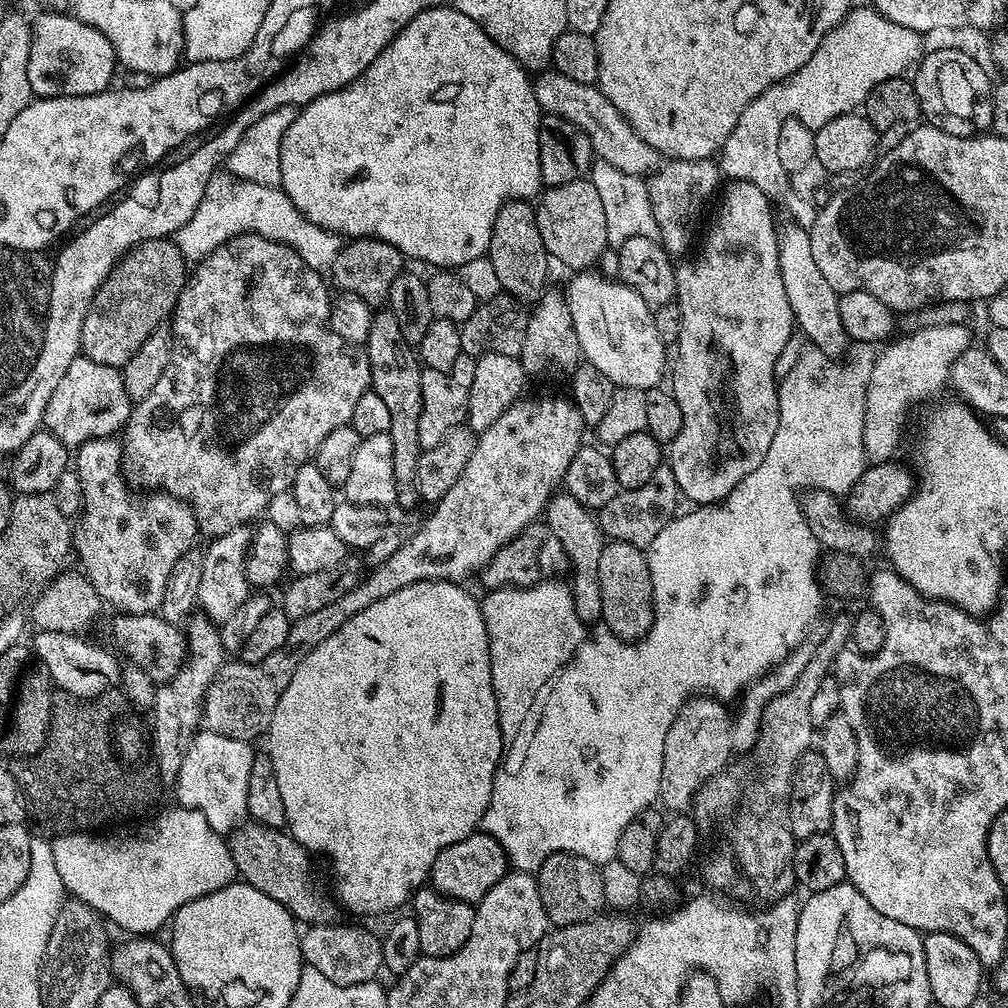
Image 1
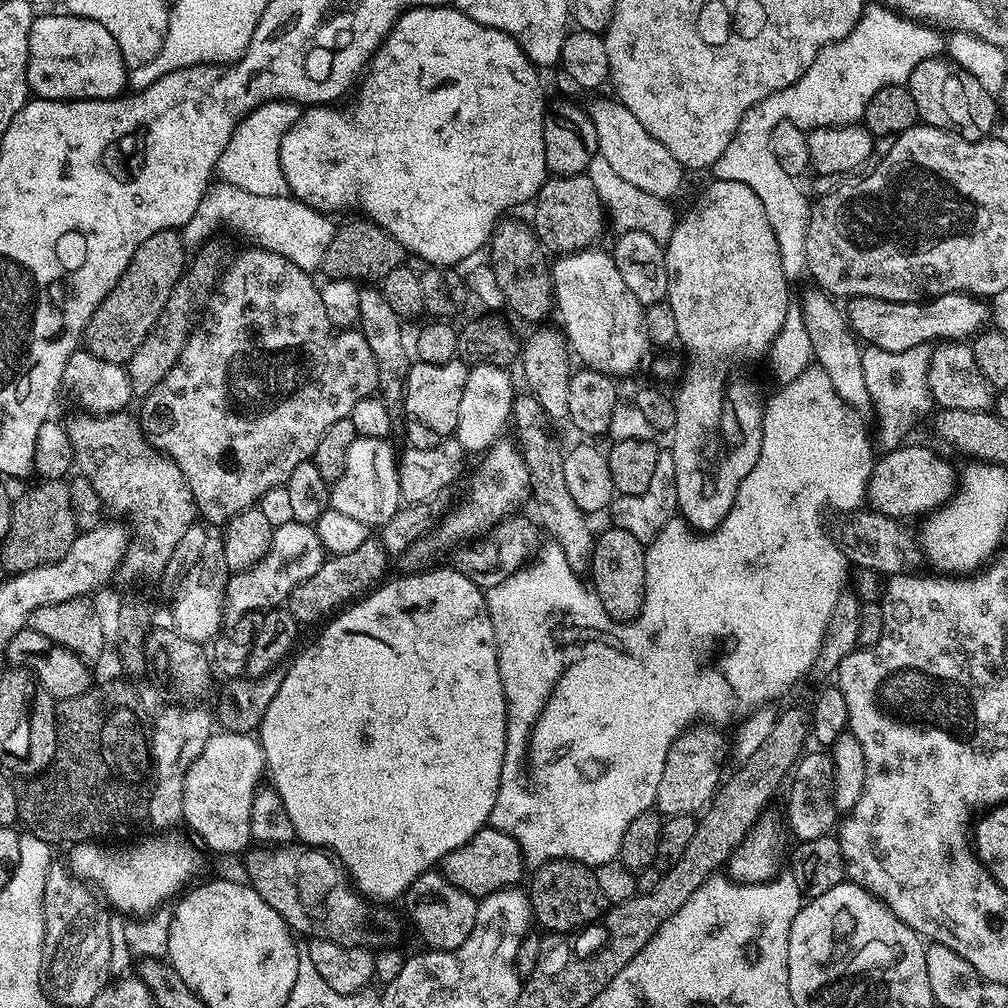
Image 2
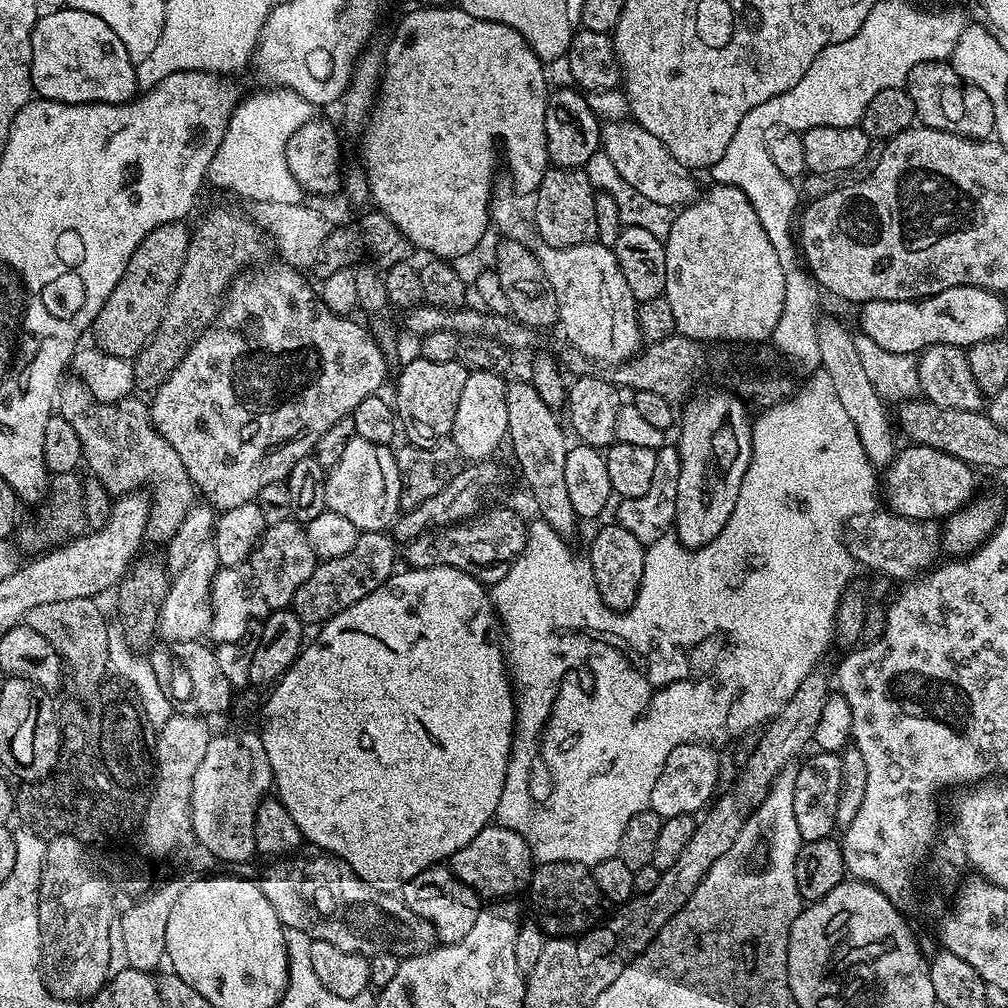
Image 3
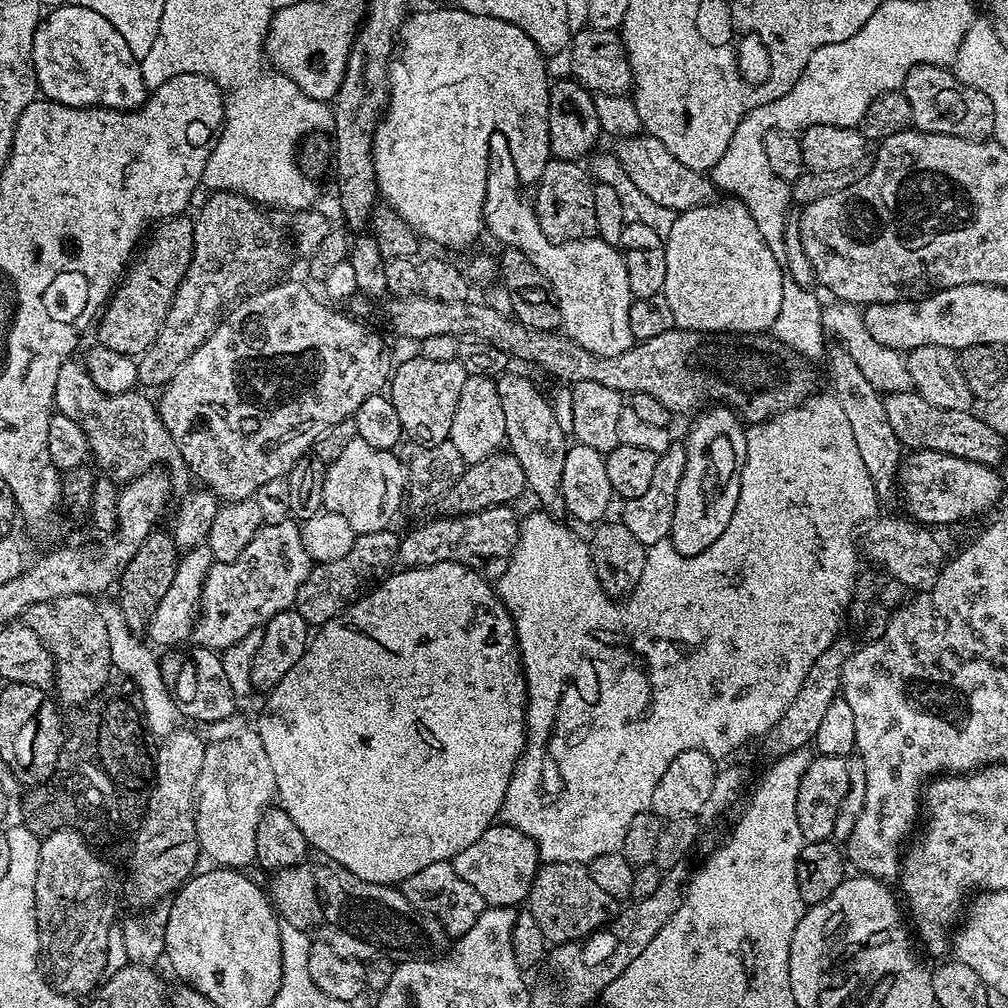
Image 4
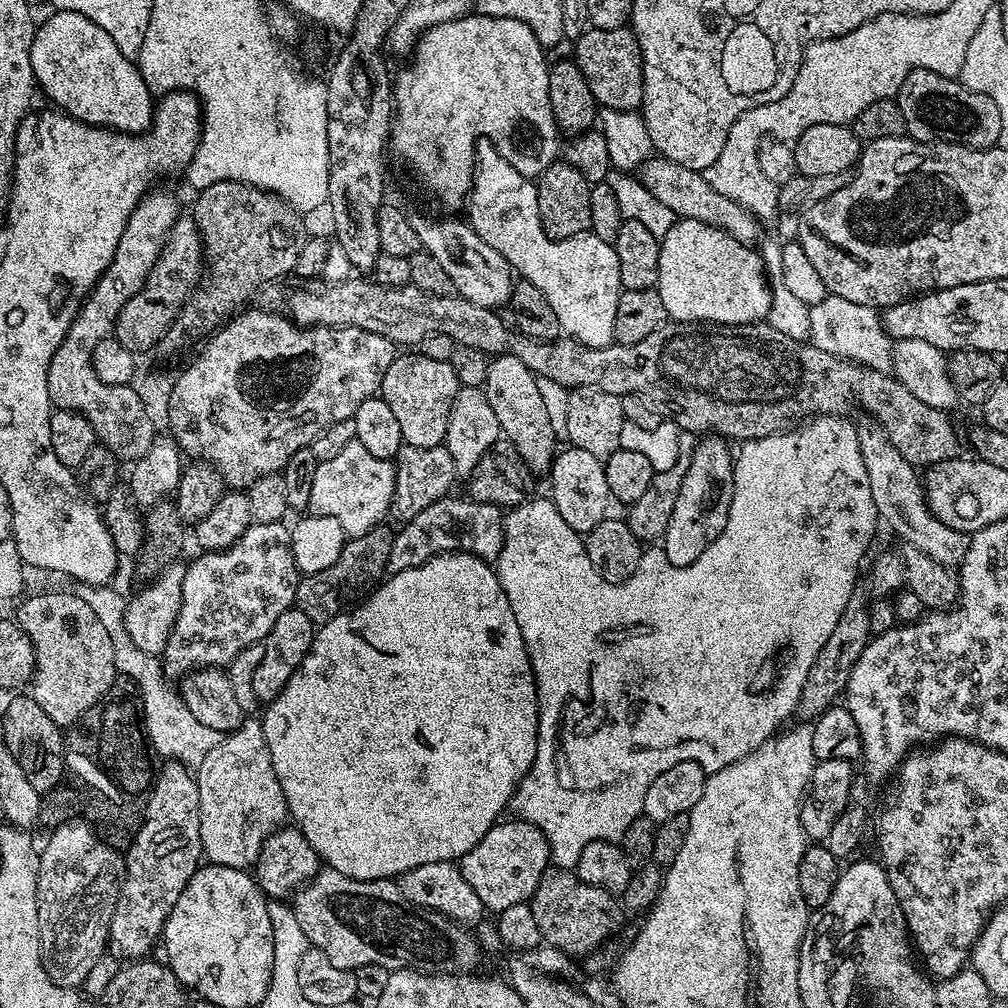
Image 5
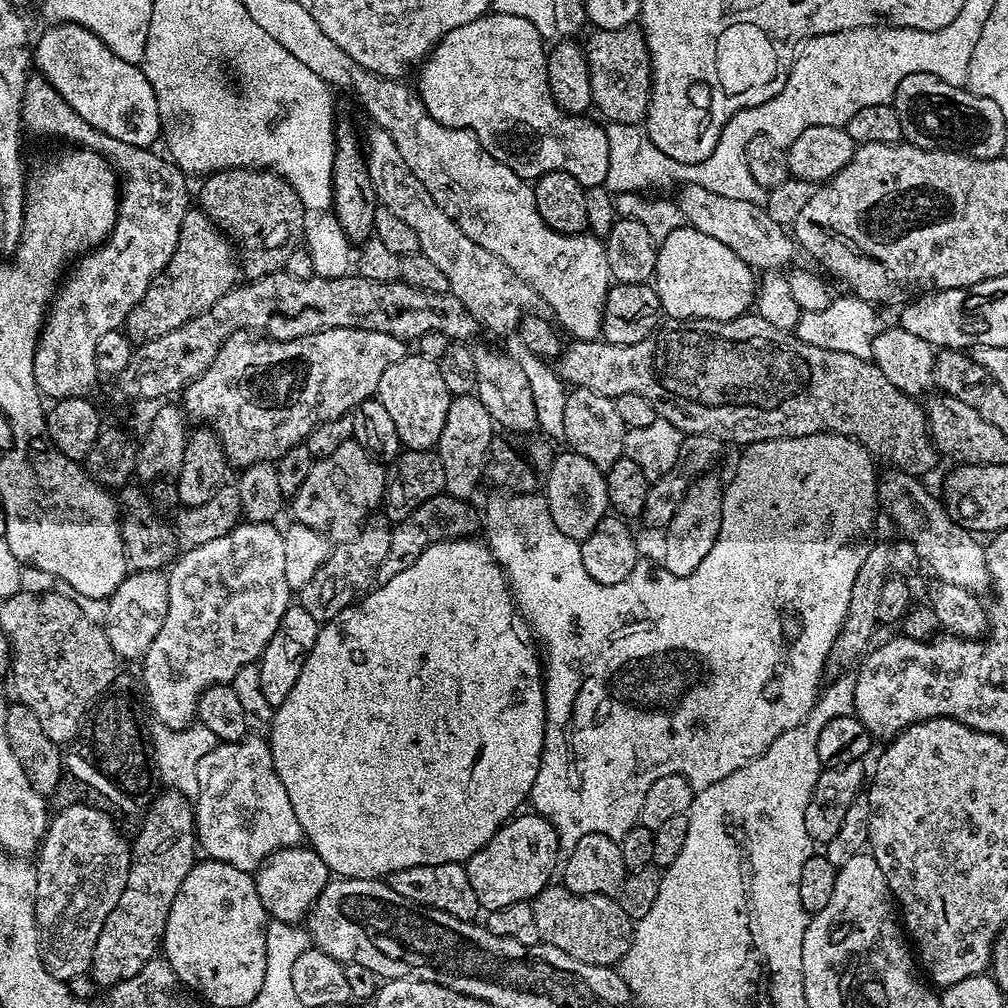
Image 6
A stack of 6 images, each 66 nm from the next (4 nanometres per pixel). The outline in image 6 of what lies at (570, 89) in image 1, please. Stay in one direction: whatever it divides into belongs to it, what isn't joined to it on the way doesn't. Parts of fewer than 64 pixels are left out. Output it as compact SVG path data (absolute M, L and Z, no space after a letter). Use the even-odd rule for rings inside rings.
M685 183L679 192L678 203L685 221L691 227L702 230L702 234L710 234L710 238L726 242L726 246L730 246L730 250L734 250L734 254L738 254L738 258L742 258L742 262L746 262L753 270L760 268L784 270L792 264L791 260L795 258L796 252L798 253L795 239L789 235L784 226L774 222L766 208L757 201L722 198L722 194L714 194L714 190L706 190L706 186L701 184Z

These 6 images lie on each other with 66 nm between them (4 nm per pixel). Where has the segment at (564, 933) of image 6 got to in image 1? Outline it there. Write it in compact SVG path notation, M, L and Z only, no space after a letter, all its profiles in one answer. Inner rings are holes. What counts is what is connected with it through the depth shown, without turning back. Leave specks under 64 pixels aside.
M555 852L538 866L535 877L549 925L565 928L571 924L585 924L587 920L599 917L603 913L600 911L605 911L602 874L595 859L573 852Z

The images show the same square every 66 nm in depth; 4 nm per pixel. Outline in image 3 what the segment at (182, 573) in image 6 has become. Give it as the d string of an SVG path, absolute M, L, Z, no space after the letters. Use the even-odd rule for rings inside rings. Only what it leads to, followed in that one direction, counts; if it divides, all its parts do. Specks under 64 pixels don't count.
M290 519L267 525L260 543L240 564L221 567L212 580L212 626L210 636L216 644L234 644L241 639L240 631L251 620L259 621L273 610L288 608L294 594L315 570L318 557L305 525Z

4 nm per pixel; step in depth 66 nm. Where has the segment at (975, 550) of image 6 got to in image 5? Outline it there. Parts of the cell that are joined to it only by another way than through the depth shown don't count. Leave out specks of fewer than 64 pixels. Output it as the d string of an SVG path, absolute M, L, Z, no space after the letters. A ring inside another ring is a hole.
M864 418L856 424L858 442L862 446L862 463L866 465L866 475L870 478L870 498L874 498L876 515L909 548L922 550L934 562L945 566L959 565L968 549L969 537L963 532L946 526L928 508L924 496L921 473L902 454L898 454L893 444L888 441L884 427L876 420Z

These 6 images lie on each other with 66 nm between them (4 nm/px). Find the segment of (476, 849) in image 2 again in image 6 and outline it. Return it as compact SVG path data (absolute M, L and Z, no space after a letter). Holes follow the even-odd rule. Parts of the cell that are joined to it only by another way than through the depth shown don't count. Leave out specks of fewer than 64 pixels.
M535 814L524 815L517 815L503 824L490 838L490 842L486 842L486 846L479 848L466 862L470 887L481 909L488 912L511 906L513 902L531 902L541 890L553 883L552 871L555 868L557 871L562 856L560 836L556 827L546 818Z

